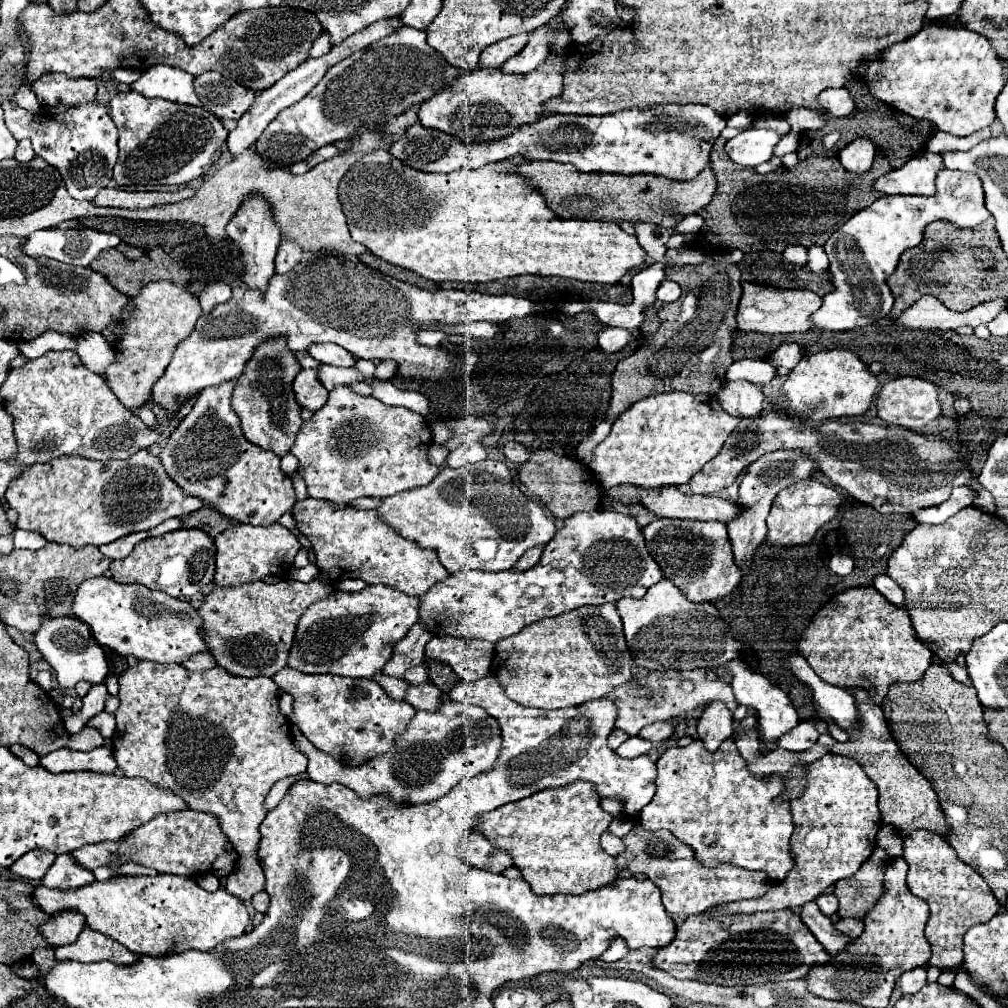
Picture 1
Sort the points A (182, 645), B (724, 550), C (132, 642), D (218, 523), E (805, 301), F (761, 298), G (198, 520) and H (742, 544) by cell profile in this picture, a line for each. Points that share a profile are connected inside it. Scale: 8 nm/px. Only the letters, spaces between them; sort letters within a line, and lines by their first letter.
A C
B
D G
E F
H

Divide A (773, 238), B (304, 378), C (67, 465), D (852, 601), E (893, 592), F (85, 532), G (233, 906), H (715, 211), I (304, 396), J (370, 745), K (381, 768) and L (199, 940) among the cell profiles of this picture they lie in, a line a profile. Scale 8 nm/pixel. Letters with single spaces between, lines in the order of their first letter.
A H
B I
C F
D
E
G L
J
K

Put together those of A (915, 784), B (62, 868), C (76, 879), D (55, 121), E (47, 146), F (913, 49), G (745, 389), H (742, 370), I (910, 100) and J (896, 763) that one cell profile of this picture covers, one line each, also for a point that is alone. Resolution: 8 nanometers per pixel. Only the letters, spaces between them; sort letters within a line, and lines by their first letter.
A J
B C
D E
F I
G
H

